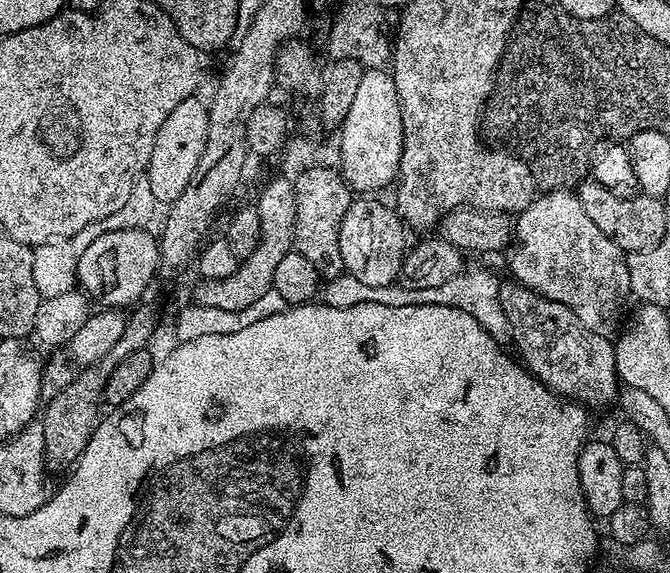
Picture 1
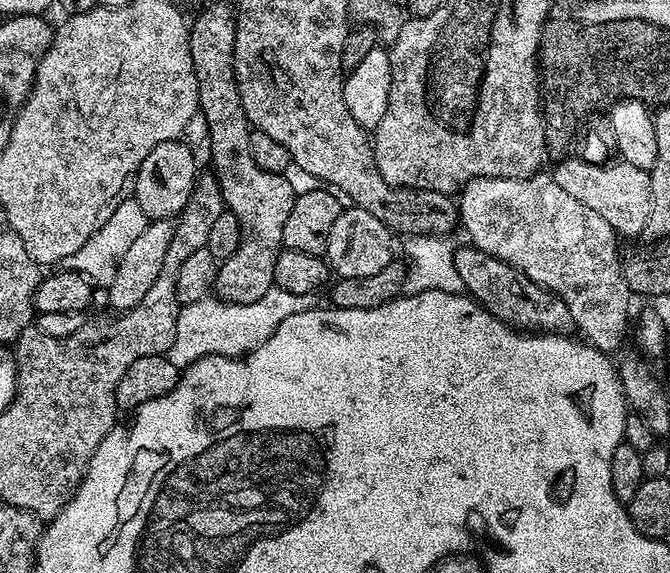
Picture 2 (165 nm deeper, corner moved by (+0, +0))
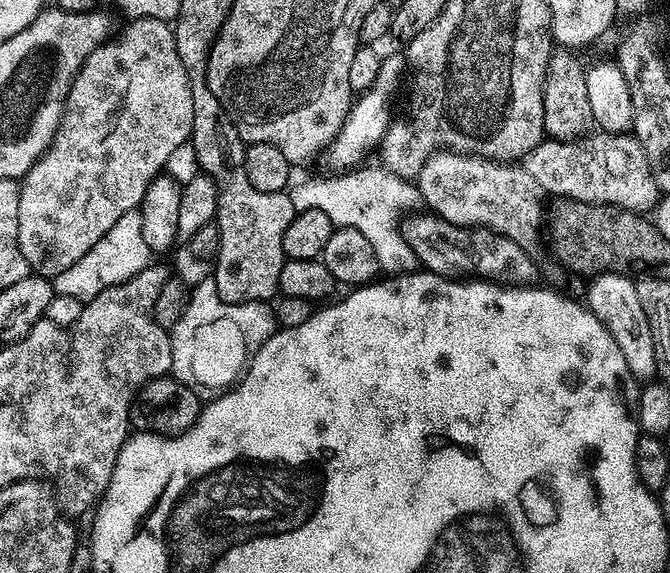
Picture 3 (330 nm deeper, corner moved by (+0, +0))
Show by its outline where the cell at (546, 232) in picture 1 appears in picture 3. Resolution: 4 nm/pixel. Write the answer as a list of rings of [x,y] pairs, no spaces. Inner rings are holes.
[[[441,150],[433,155],[430,159],[424,163],[422,170],[416,177],[416,185],[422,194],[423,203],[429,205],[429,208],[435,215],[442,217],[442,219],[451,222],[454,225],[462,225],[464,227],[478,227],[490,229],[492,232],[500,233],[506,238],[510,238],[511,241],[516,242],[518,245],[522,246],[528,252],[533,253],[537,251],[538,246],[538,230],[542,224],[542,220],[546,218],[546,208],[544,212],[544,200],[547,199],[547,192],[545,188],[539,184],[533,177],[531,177],[530,172],[523,168],[520,164],[507,164],[504,162],[497,162],[492,160],[482,159],[479,156],[468,156],[464,153],[449,152],[447,150]]]

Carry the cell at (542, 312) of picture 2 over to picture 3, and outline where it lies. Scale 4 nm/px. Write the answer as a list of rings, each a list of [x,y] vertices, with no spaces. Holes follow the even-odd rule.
[[[416,214],[409,215],[409,220],[407,217],[403,221],[402,231],[408,245],[414,250],[417,261],[427,271],[449,278],[486,280],[493,284],[503,284],[509,288],[531,288],[541,283],[540,268],[532,261],[534,259],[533,253],[526,251],[522,246],[511,241],[510,238],[486,228],[454,225],[435,214],[427,214],[428,216],[414,215]]]

